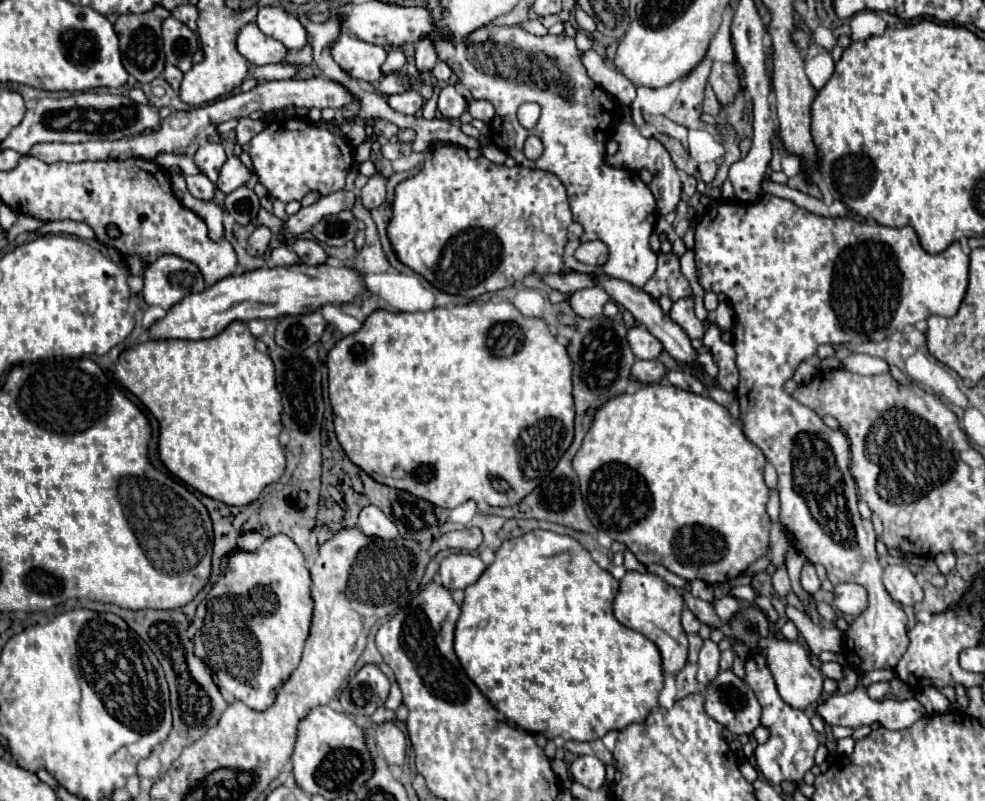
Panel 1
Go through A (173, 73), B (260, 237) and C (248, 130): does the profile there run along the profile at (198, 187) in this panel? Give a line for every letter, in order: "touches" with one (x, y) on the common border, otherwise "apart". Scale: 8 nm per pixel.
A: apart
B: apart
C: apart

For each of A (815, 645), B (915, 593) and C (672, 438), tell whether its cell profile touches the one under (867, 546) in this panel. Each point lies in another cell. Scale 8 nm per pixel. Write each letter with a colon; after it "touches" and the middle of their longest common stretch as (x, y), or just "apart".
A: touches (842, 642)
B: touches (887, 590)
C: touches (752, 441)

